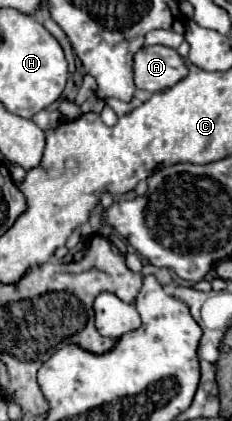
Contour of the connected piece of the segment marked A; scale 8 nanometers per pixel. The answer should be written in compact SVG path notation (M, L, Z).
M143 47L135 55L135 85L151 93L173 87L187 75L187 61L171 47Z

